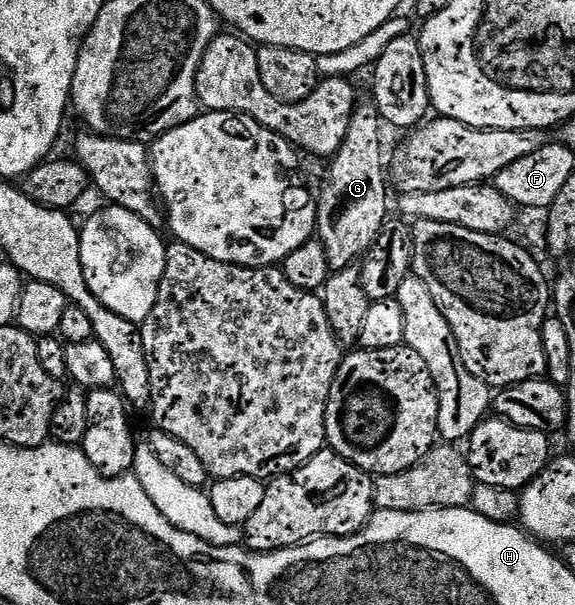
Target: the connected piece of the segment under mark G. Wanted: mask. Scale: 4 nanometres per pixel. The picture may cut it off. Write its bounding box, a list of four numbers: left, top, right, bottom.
[315,99,390,270]

